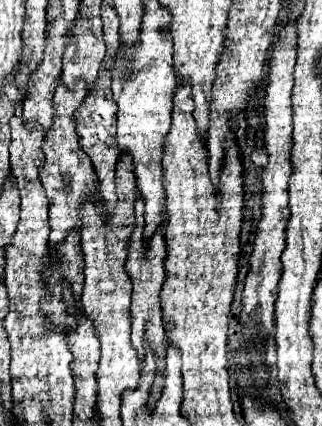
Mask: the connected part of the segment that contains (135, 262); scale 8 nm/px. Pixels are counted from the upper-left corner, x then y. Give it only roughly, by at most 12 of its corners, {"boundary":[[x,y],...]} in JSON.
{"boundary":[[143,201],[125,271],[133,281],[131,339],[143,361],[149,337],[163,357],[165,237],[143,237]]}

